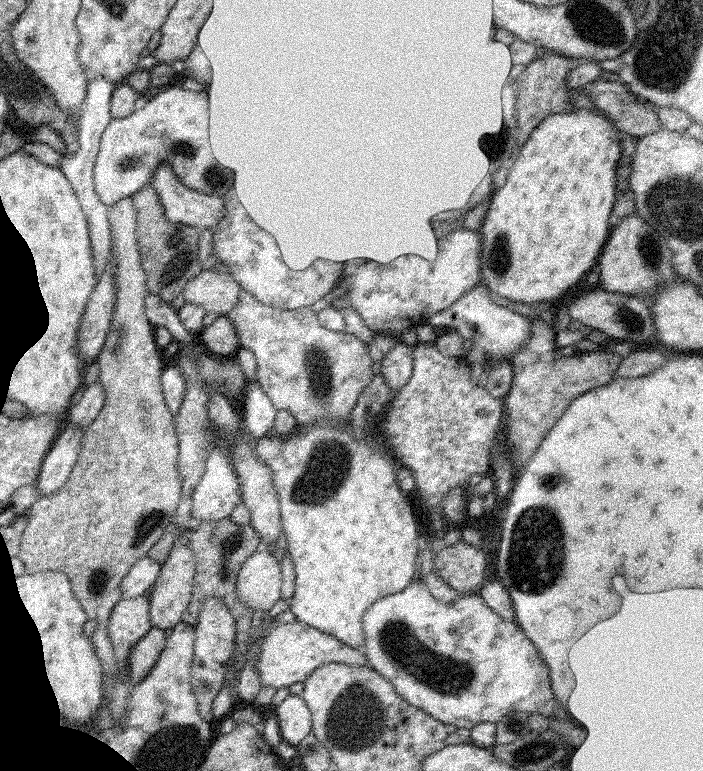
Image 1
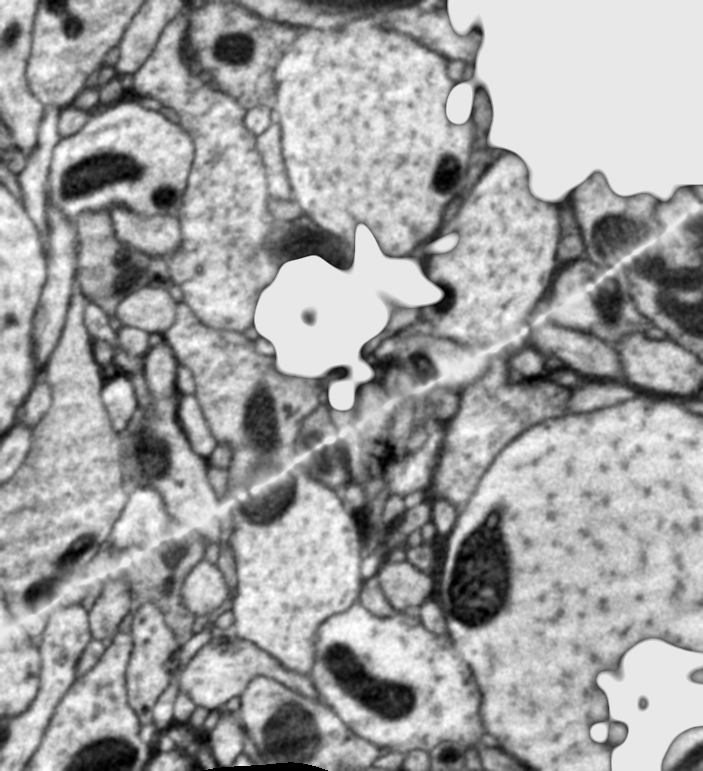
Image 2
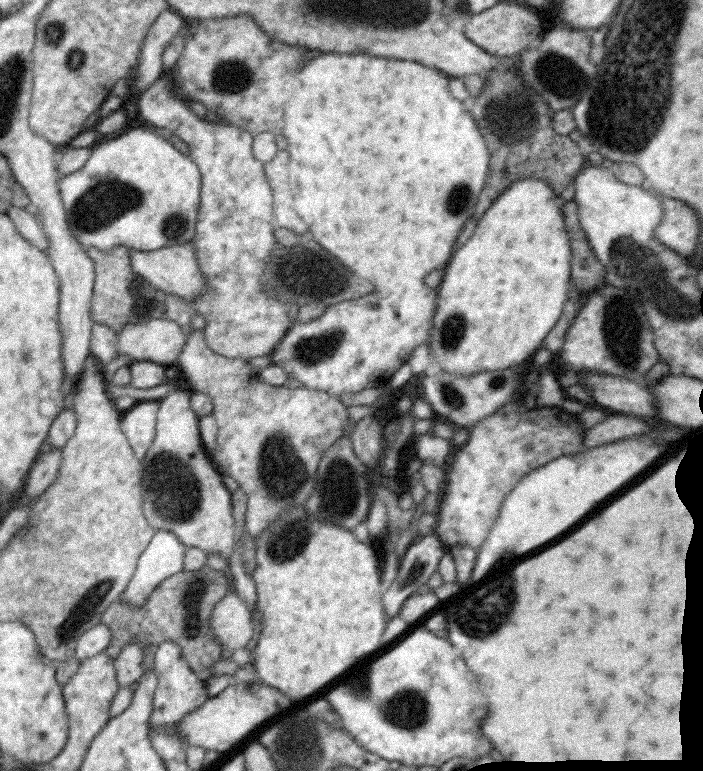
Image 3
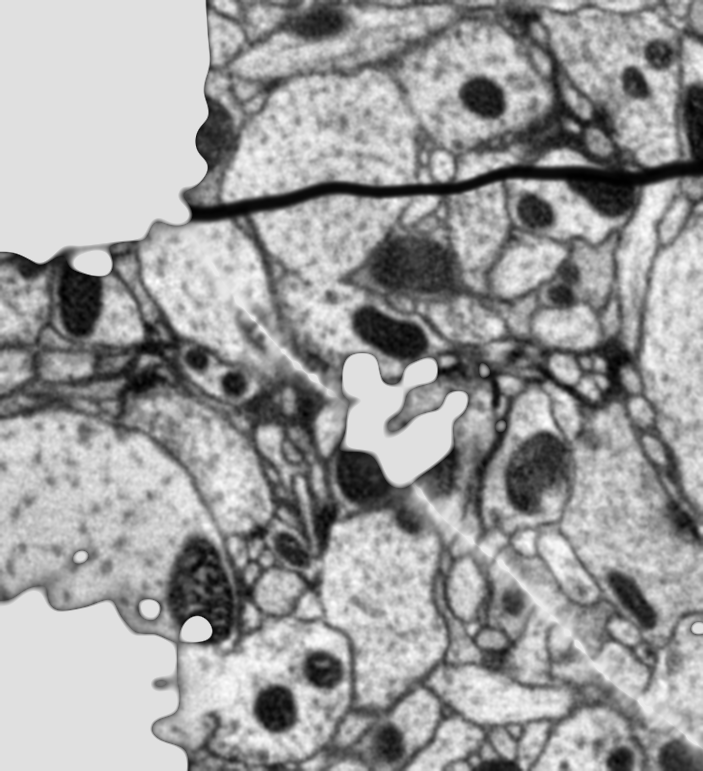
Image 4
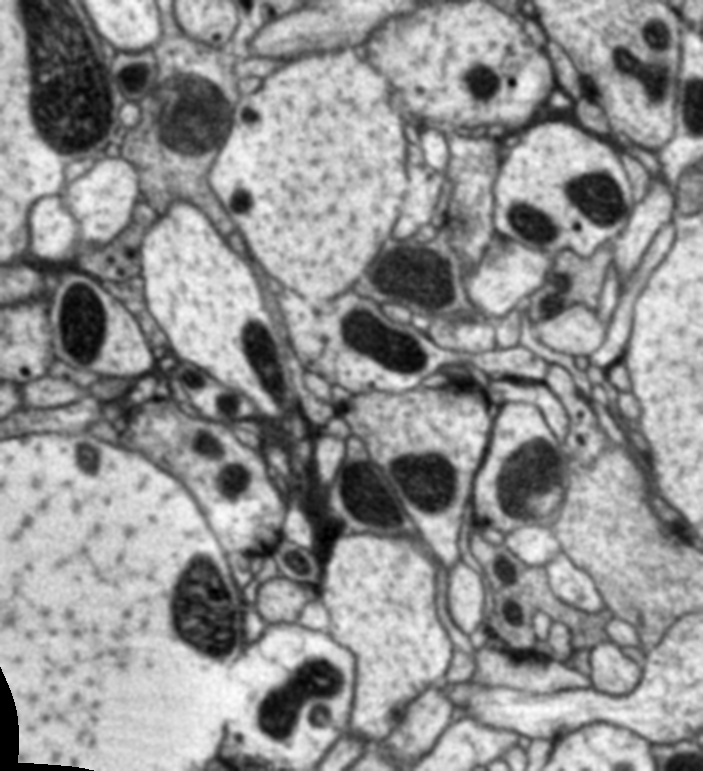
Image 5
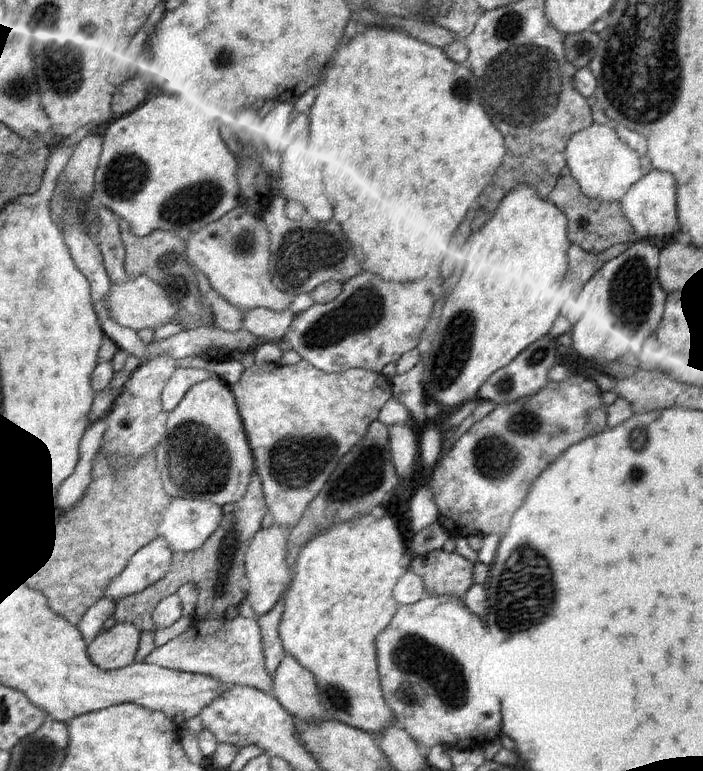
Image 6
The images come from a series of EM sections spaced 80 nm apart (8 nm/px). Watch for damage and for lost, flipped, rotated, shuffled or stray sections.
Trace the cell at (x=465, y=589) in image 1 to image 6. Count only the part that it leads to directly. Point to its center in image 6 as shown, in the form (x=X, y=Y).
(x=448, y=573)

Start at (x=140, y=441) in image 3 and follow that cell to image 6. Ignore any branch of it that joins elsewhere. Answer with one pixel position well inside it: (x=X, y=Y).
(x=183, y=379)

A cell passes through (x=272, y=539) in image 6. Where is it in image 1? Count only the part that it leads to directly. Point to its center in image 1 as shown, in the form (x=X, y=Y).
(x=259, y=580)

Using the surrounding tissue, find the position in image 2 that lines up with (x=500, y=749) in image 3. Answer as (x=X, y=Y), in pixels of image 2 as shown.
(x=489, y=737)

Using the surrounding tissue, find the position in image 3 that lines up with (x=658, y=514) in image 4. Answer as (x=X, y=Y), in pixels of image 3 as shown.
(x=54, y=522)

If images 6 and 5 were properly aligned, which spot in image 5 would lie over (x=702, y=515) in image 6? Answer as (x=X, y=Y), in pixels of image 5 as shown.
(x=23, y=541)

